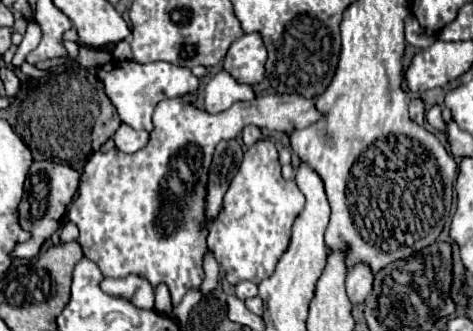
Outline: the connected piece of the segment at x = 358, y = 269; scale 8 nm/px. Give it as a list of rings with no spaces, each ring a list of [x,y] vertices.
[[[355,263],[347,273],[347,295],[351,297],[353,305],[363,303],[365,297],[371,293],[373,285],[373,271],[367,263]]]

